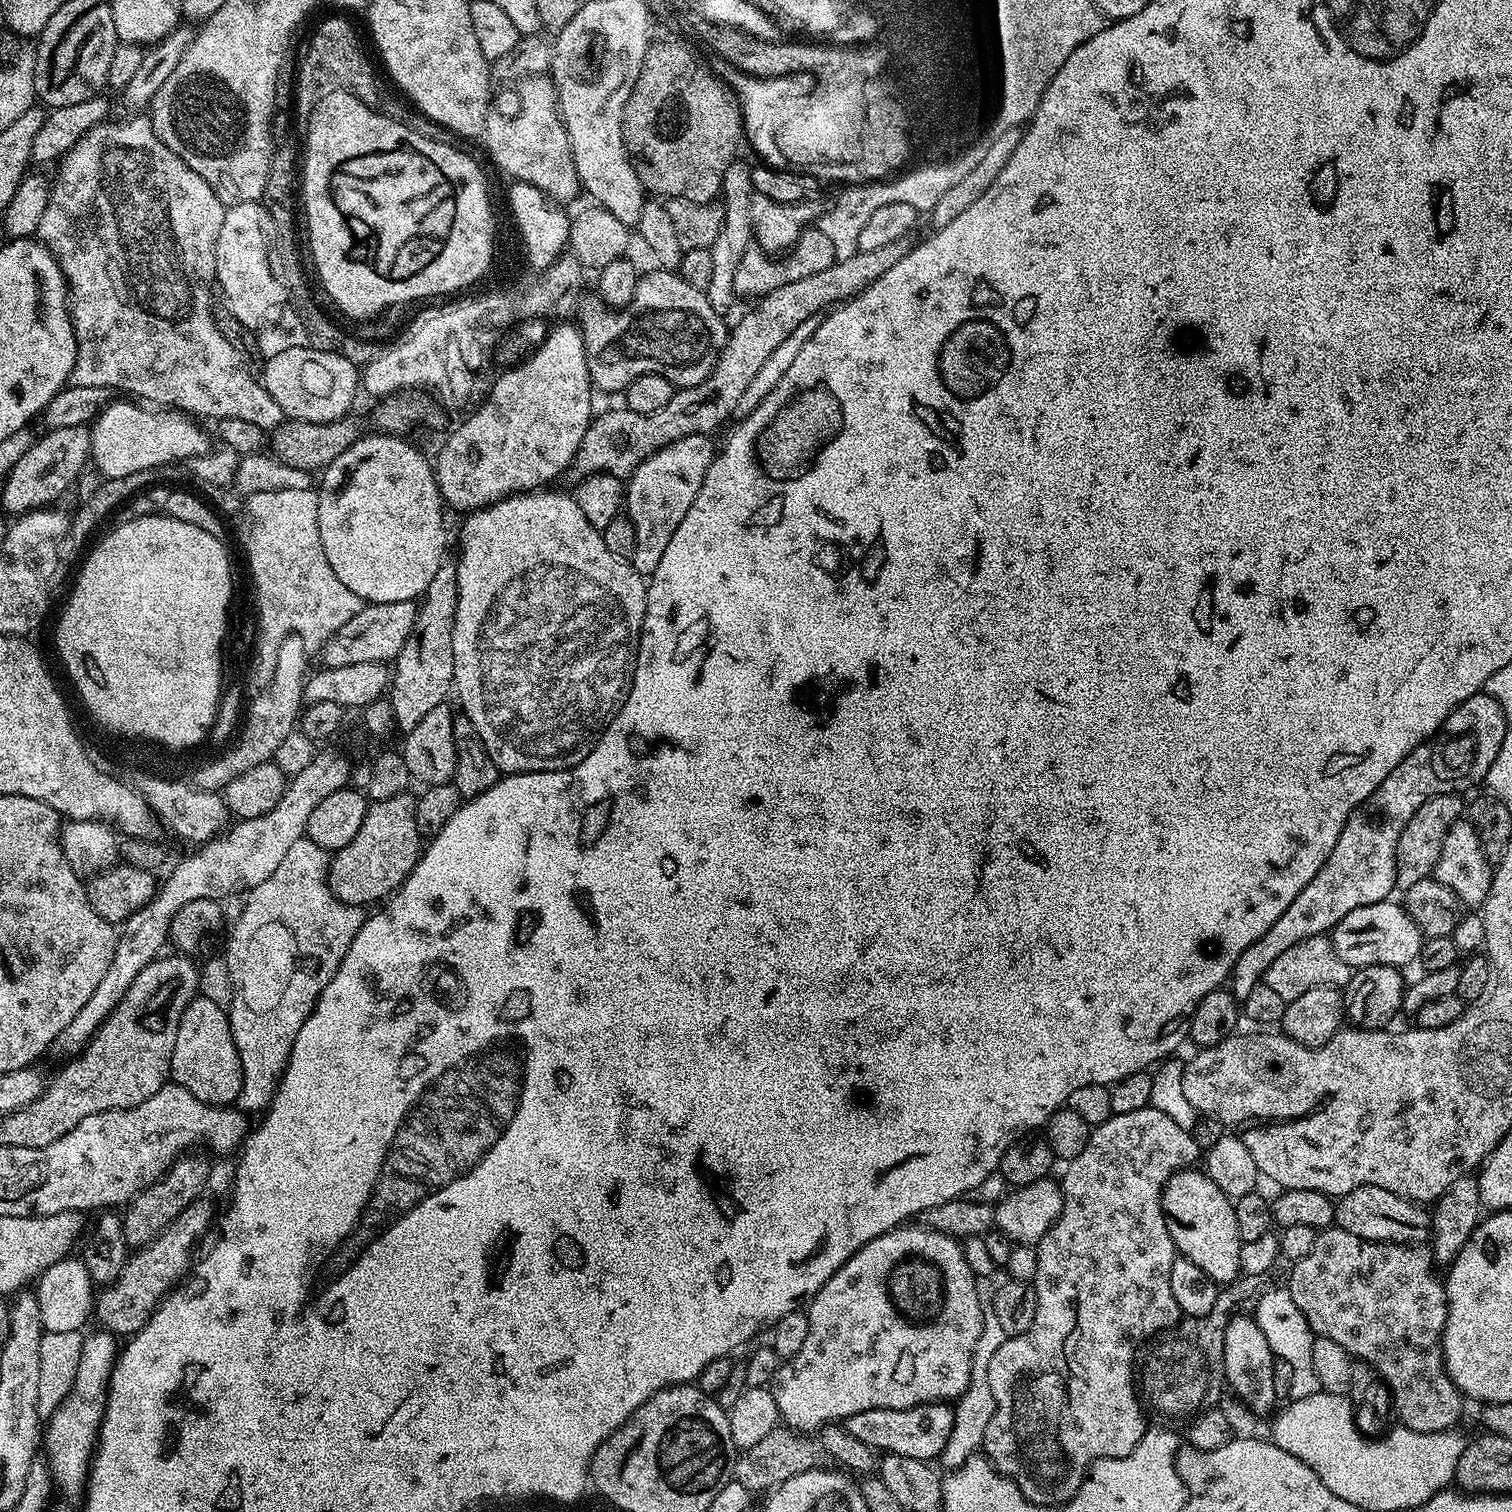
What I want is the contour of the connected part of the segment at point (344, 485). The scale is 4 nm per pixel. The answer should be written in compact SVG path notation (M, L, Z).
M383 434L361 435L360 439L354 441L334 462L330 462L327 468L323 469L319 477L320 488L318 487L318 534L322 538L322 550L326 550L326 562L330 562L330 567L334 574L342 581L342 586L347 586L349 590L354 590L362 602L370 604L393 604L394 602L406 602L423 597L424 591L430 586L434 574L438 574L438 566L446 562L444 551L448 548L448 532L444 529L444 512L446 505L444 499L440 497L440 488L436 485L436 473L433 465L411 444L411 439L402 436L386 436Z

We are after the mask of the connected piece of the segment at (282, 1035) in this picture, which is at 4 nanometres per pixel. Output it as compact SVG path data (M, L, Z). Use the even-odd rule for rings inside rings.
M307 838L294 842L278 865L278 870L262 882L262 886L247 893L244 909L228 936L228 949L224 952L224 964L228 967L228 980L232 983L232 1001L227 1001L226 1011L234 1046L238 1046L238 1058L242 1062L242 1090L235 1107L245 1114L263 1113L272 1103L276 1086L288 1065L292 1049L302 1022L312 1013L324 987L334 978L342 958L350 950L350 942L364 925L366 912L363 907L343 904L328 885L329 853L324 852L313 840Z

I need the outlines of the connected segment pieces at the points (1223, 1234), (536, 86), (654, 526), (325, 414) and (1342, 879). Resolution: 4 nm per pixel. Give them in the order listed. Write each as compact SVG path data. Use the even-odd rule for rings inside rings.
M1185 1170L1174 1173L1164 1187L1162 1206L1168 1217L1168 1233L1183 1259L1206 1270L1220 1286L1233 1283L1241 1275L1239 1250L1242 1241L1238 1234L1236 1206L1233 1197L1214 1186L1207 1172Z
M543 75L519 81L520 109L516 116L489 115L482 140L488 143L492 160L516 182L533 184L553 202L572 200L581 191L580 179L574 166L568 131L558 115L556 87Z
M711 435L683 436L678 442L670 442L665 448L660 448L650 458L646 458L632 475L627 477L624 493L624 508L626 515L634 526L634 554L631 558L632 569L640 576L651 577L652 572L662 562L662 554L666 554L666 546L670 546L670 538L674 538L674 530L686 518L686 510L694 506L694 498L698 498L698 490L702 490L702 478L706 478L706 470L710 470L714 447L712 448Z
M304 346L285 350L282 354L265 359L264 389L278 402L285 417L306 422L334 422L349 415L348 407L361 391L361 369L350 358L342 358L333 352Z
M1479 692L1458 705L1431 740L1424 741L1413 752L1406 754L1406 758L1390 770L1382 786L1378 786L1366 802L1352 811L1322 870L1318 870L1302 894L1286 906L1286 914L1282 914L1282 918L1278 918L1278 922L1274 922L1270 930L1258 938L1258 942L1250 942L1250 946L1242 950L1242 958L1238 958L1230 977L1230 991L1237 1001L1243 1002L1251 988L1263 981L1266 970L1270 970L1278 954L1290 950L1290 946L1298 946L1298 942L1306 938L1316 936L1316 912L1340 912L1340 908L1358 910L1358 906L1370 906L1393 895L1398 838L1406 822L1414 818L1414 810L1418 810L1418 806L1422 806L1422 802L1431 796L1441 796L1447 792L1460 794L1463 788L1479 780L1480 783L1487 781L1490 766L1509 727L1510 721L1504 716L1502 706L1487 692Z

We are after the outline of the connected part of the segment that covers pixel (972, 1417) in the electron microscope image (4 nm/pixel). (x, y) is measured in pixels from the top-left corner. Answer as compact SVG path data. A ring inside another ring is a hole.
M980 1282L976 1285L980 1305L984 1311L984 1325L982 1326L982 1334L978 1338L978 1346L974 1350L968 1389L964 1392L962 1397L964 1416L960 1414L955 1417L949 1441L946 1442L944 1452L938 1457L939 1463L944 1463L946 1466L945 1469L948 1470L958 1467L958 1465L963 1464L965 1460L969 1460L977 1449L983 1445L986 1426L990 1426L990 1418L994 1418L994 1410L996 1409L994 1394L990 1391L988 1371L990 1370L990 1358L994 1358L994 1353L998 1351L998 1346L1002 1346L1002 1342L1006 1337L1002 1326L998 1323L997 1316L994 1315L994 1306L992 1305L993 1285L990 1286L988 1284L991 1283Z

